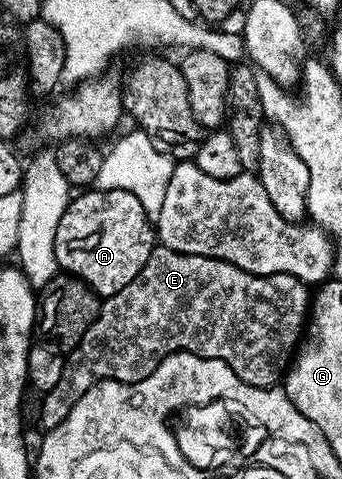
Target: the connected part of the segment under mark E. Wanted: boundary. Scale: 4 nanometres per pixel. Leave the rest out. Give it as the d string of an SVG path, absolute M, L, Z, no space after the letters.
M165 247L155 248L140 275L136 275L128 287L116 291L116 295L105 298L99 304L92 327L84 331L75 349L69 350L64 375L60 375L56 387L41 398L42 410L38 413L38 421L43 425L43 430L56 428L64 423L68 411L72 411L84 391L99 381L115 381L117 365L161 366L169 353L195 353L198 357L220 359L225 365L233 367L234 374L245 385L261 389L277 386L291 364L308 321L312 293L306 289L309 289L307 282L292 275L256 275L224 259L188 255Z

